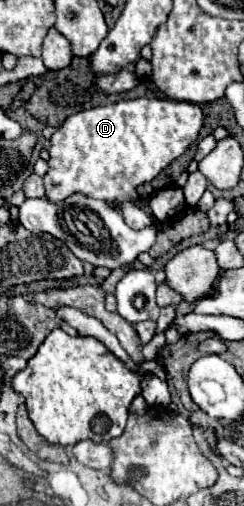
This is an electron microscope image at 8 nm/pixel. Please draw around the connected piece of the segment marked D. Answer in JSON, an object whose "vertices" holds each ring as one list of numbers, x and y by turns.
{"vertices":[[130,99,74,113,50,137,48,173,42,177,46,199,62,201,74,193,116,205,128,227,140,231,156,225,142,207,136,187,152,181,164,165,180,157,202,127,202,109,196,103,174,99]]}

